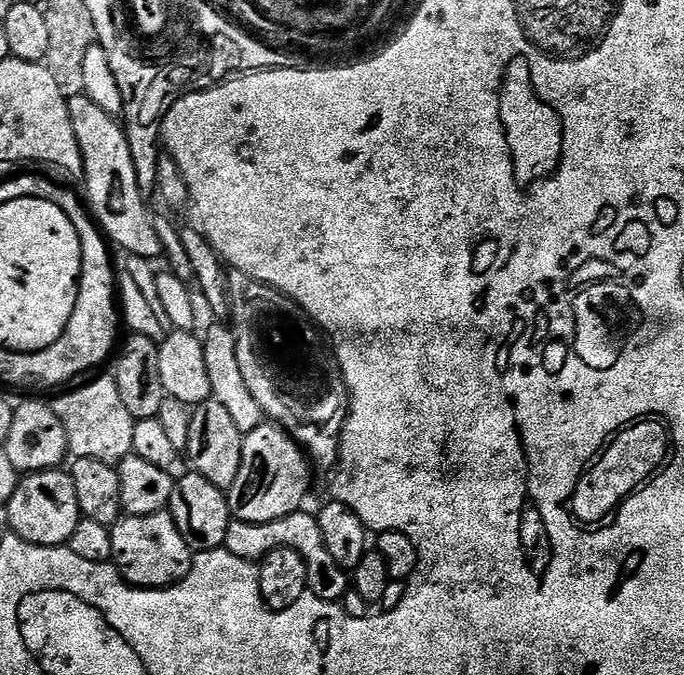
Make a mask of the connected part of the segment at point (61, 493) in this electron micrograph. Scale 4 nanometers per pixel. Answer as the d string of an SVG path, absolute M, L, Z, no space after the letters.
M71 471L34 472L19 481L6 505L8 528L30 544L42 547L67 545L74 534L74 526L81 520L78 493L74 490Z

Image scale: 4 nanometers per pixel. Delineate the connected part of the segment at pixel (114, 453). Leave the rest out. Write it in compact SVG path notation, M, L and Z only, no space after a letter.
M115 375L99 376L92 378L97 380L82 385L77 392L65 391L60 394L65 396L53 399L51 405L66 430L68 450L73 457L98 458L98 462L116 466L127 456L133 455L136 419L132 417L130 410L126 410L122 394L118 394Z

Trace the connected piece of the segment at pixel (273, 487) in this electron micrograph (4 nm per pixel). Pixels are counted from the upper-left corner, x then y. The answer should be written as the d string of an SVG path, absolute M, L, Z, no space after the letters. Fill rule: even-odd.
M265 422L247 433L242 450L242 466L234 486L227 489L228 506L233 517L242 522L261 524L286 518L305 507L304 499L312 488L313 465L303 448L285 429Z

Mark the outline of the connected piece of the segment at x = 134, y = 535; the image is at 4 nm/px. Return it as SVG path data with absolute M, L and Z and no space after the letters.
M165 510L158 514L146 514L145 516L124 514L121 515L120 521L112 525L111 529L114 542L112 560L120 575L134 588L170 588L184 580L192 568L194 549L186 542L186 538L182 538L171 511Z

